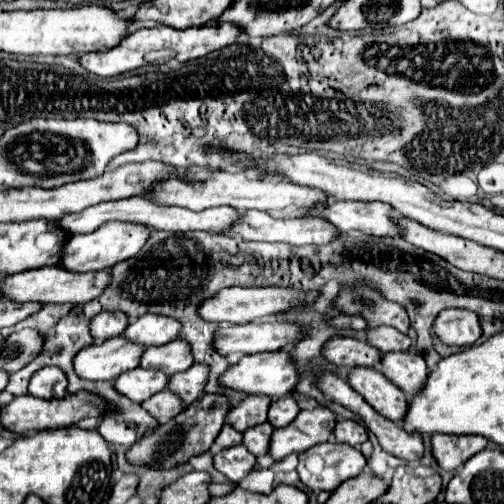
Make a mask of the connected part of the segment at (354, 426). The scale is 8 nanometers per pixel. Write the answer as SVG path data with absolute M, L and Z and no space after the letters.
M338 420L334 428L334 440L346 442L358 448L362 442L368 440L368 434L366 434L366 428L356 420Z

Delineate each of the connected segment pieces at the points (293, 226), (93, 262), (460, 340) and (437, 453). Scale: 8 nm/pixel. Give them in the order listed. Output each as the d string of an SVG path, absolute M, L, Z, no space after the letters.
M248 210L240 214L240 220L232 224L230 234L242 240L254 242L286 242L292 246L304 244L328 244L336 238L338 230L326 220L292 218L276 220L260 210Z
M106 222L102 228L90 234L70 236L64 244L64 256L60 258L60 264L64 270L70 272L98 272L108 270L114 264L132 258L140 252L140 248L146 244L150 236L150 228L142 224L130 224L130 222Z
M442 310L432 330L448 346L470 346L482 334L478 316L470 310Z
M432 436L432 454L442 470L456 470L486 448L484 436Z

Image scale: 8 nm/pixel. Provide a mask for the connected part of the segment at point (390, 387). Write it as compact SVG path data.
M352 368L348 370L348 384L388 420L400 422L404 418L408 396L400 388L396 388L380 370Z

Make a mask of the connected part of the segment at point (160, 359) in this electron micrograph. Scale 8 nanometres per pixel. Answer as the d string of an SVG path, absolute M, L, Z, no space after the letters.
M176 338L162 346L148 346L140 358L140 368L152 368L160 370L166 376L172 376L176 372L184 372L194 364L190 346L184 344L184 340Z

